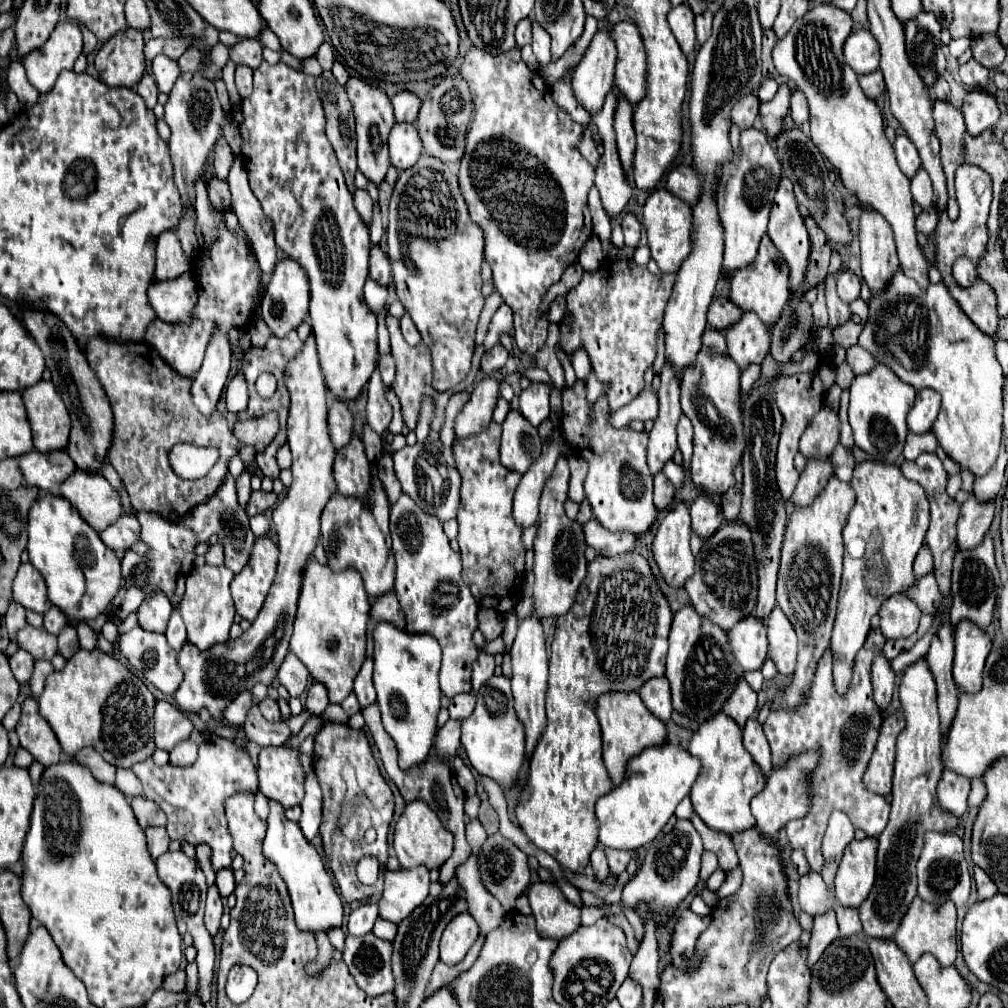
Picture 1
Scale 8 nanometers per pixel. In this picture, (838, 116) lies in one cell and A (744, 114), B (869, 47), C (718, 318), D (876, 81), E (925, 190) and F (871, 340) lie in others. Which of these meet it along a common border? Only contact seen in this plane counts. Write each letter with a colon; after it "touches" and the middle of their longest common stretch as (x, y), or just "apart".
A: apart
B: touches (844, 57)
C: apart
D: touches (864, 91)
E: touches (910, 191)
F: touches (914, 279)

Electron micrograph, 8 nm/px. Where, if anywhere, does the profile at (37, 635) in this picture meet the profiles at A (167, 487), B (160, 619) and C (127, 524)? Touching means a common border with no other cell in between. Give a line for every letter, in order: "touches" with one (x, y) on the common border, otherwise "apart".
A: apart
B: apart
C: apart

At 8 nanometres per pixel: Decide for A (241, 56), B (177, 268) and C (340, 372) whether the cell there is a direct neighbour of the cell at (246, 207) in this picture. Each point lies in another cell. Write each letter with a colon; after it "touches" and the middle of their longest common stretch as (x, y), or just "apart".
A: apart
B: apart
C: touches (259, 202)

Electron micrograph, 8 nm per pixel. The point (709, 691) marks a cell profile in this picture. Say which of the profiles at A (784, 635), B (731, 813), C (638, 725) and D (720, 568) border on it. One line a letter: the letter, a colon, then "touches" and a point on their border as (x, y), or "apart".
A: apart
B: touches (711, 718)
C: apart
D: touches (707, 618)

